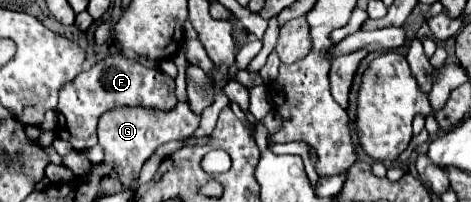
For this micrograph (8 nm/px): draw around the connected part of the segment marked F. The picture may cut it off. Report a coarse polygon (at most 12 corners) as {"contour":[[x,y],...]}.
{"contour":[[109,55],[61,87],[55,131],[97,145],[113,105],[175,107],[159,69]]}

